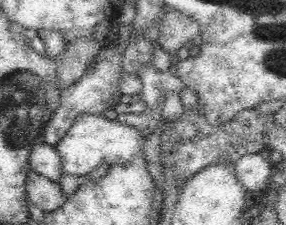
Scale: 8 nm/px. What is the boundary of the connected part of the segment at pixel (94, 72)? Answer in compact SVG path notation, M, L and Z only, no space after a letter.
M102 48L96 65L86 74L84 74L80 81L76 81L69 87L62 88L60 93L60 105L58 109L53 111L52 118L46 123L44 127L44 144L55 147L58 141L71 129L75 120L83 114L94 116L101 115L106 109L106 103L110 101L110 97L114 91L119 89L120 76L122 75L122 56L124 52L120 52L118 48Z

